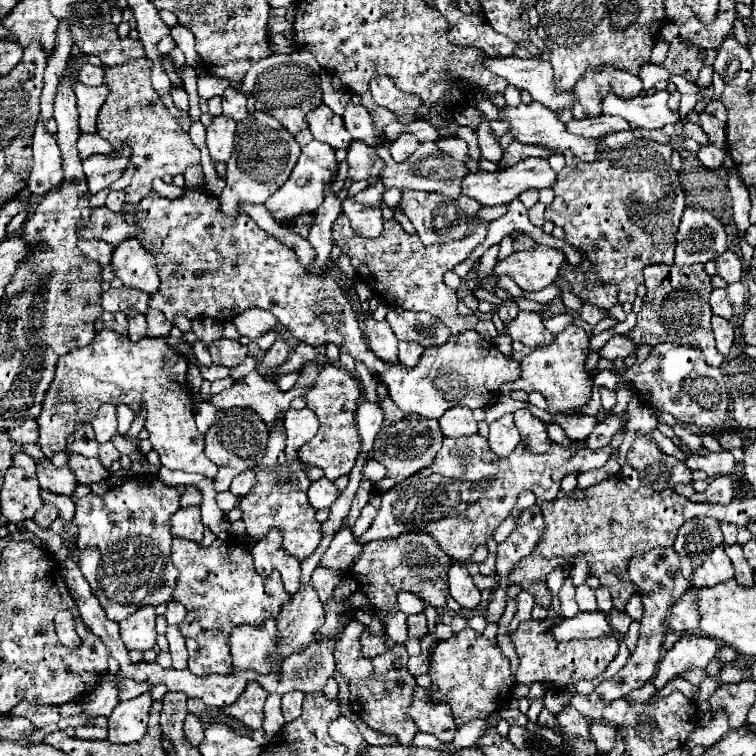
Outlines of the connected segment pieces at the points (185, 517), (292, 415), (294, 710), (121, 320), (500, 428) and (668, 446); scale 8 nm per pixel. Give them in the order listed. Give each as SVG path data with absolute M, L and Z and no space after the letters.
M186 507L178 509L172 515L172 535L190 539L190 541L202 541L204 525L200 521L200 507Z
M290 409L284 415L284 427L286 427L286 457L294 459L298 449L310 441L318 431L318 419L310 409Z
M292 691L292 693L282 695L282 713L284 713L286 723L290 723L290 721L300 717L302 699L304 699L304 693L300 693L300 691Z
M102 313L96 321L94 321L94 325L96 325L96 331L102 331L102 329L112 329L112 331L116 331L116 333L120 333L120 335L128 335L128 319L126 319L126 315L124 313Z
M504 415L494 423L490 423L488 443L490 443L490 449L500 457L506 457L508 453L512 453L512 449L520 443L520 433L516 433L512 415Z
M660 431L652 433L652 435L650 435L650 439L652 439L652 441L656 441L656 443L658 443L658 447L660 447L664 453L668 453L668 455L674 455L676 459L680 459L680 461L682 461L682 451L680 451L680 449L674 445L674 441L672 441L672 439L664 437Z

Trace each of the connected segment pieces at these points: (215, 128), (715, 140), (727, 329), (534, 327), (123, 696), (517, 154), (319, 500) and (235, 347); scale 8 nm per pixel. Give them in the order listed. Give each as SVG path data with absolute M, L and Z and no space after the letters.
M222 115L214 117L206 135L206 147L214 161L228 161L234 147L234 131L236 123L232 119L226 119Z
M702 111L698 113L698 119L700 119L700 125L704 129L704 133L708 135L710 143L712 145L720 145L720 149L726 149L726 133L724 133L724 123L718 121L714 115Z
M712 317L712 331L716 337L716 349L722 355L728 355L732 341L734 341L734 327L724 319L724 317Z
M520 311L516 319L506 323L506 333L514 341L522 341L526 347L550 345L554 341L554 335L544 329L540 315L534 311Z
M124 679L122 681L122 691L120 691L120 701L134 699L134 697L138 697L144 691L150 691L150 689L152 689L152 685L144 685L144 681L138 683L138 681L132 681L132 679Z
M512 141L506 155L502 157L500 161L500 167L510 167L522 159L528 159L528 157L550 157L550 151L540 147L540 145L524 145L524 143L518 143L518 141Z
M326 477L314 481L308 489L308 503L314 509L328 509L336 499L338 499L340 491L334 487L332 481L328 481Z
M230 339L214 341L208 347L208 351L216 365L226 365L226 367L236 367L248 355L248 347L242 347L238 341L230 341Z

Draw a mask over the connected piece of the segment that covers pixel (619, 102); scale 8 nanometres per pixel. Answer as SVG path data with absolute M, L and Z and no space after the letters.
M656 91L654 95L640 95L624 101L614 93L604 95L602 99L602 115L622 117L632 127L642 129L660 129L666 123L678 123L680 115L670 111L668 105L668 91Z

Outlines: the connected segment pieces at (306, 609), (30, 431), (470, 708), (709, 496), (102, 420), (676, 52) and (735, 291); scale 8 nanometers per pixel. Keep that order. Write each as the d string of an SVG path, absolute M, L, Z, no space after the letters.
M310 583L300 585L300 589L278 613L276 623L278 623L278 639L282 639L280 641L282 657L288 657L304 649L312 641L312 635L324 623L324 607Z
M28 419L28 421L24 421L24 425L20 425L16 429L10 429L8 435L12 437L14 443L20 443L20 445L36 443L38 441L38 425L36 425L36 421Z
M470 627L454 633L446 641L438 641L430 663L428 675L432 677L432 699L450 703L456 725L464 725L472 719L486 719L490 713L506 707L512 697L512 673L508 659L502 655L496 641L486 639Z
M714 477L704 493L694 493L690 501L702 503L728 503L732 499L732 479L730 477Z
M104 403L98 409L96 419L92 421L92 427L94 427L98 443L106 443L106 441L110 441L116 435L116 425L118 425L116 417L118 417L116 405L112 405L112 403Z
M676 37L670 43L668 57L662 65L672 75L682 75L688 81L696 81L698 71L702 69L702 61L704 61L702 49L696 49L692 43Z
M740 281L732 283L726 287L726 291L728 291L728 301L732 305L742 305L746 301L746 285L744 283L740 283Z

